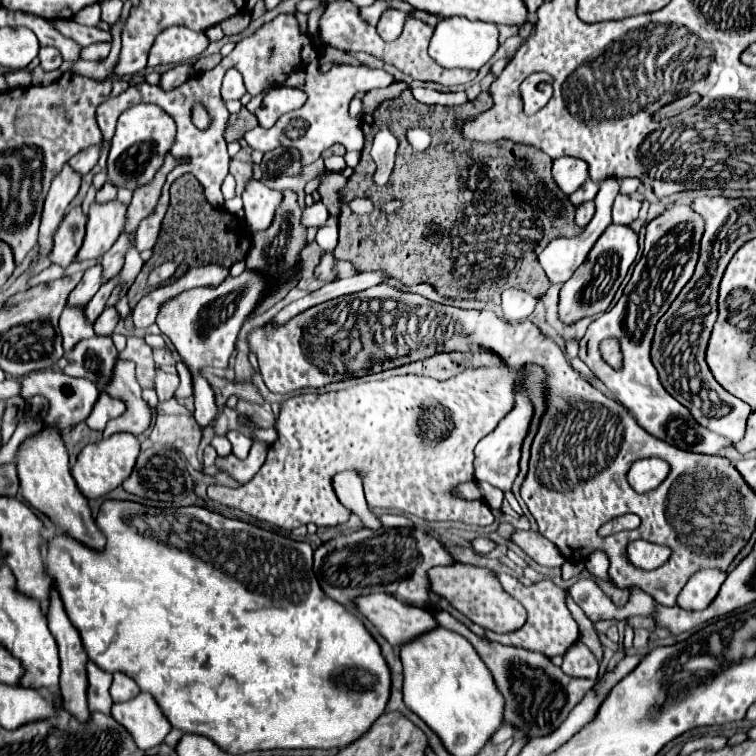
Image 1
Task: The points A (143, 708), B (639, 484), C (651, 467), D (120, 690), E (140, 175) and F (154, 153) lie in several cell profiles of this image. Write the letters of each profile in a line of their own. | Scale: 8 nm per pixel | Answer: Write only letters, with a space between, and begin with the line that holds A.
A
B C
D
E F

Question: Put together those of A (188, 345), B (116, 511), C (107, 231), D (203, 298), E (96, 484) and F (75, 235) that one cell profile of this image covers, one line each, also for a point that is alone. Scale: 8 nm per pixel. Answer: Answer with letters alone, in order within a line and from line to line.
A D
B
C
E
F

